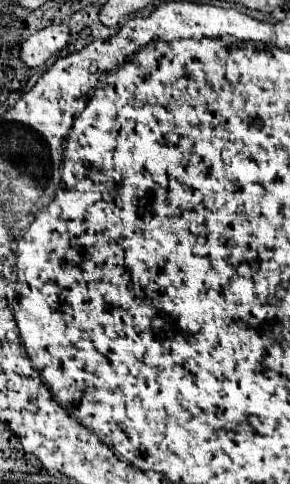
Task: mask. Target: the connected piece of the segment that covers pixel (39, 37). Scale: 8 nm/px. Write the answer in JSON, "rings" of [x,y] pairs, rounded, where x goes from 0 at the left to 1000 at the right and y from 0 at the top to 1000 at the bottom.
{"rings":[[[176,48],[134,68],[107,72],[72,93],[72,122],[100,138],[141,138],[183,110],[183,101],[217,101],[231,93],[231,52]]]}

